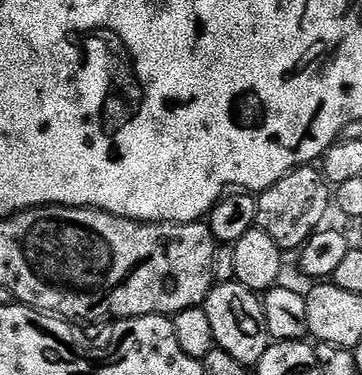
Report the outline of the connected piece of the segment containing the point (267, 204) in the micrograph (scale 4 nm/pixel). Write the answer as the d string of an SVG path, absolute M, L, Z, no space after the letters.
M302 165L278 179L278 183L270 188L259 190L256 202L256 228L266 231L266 235L278 243L281 251L299 251L312 238L312 234L325 224L328 205L330 209L330 186L319 168Z

